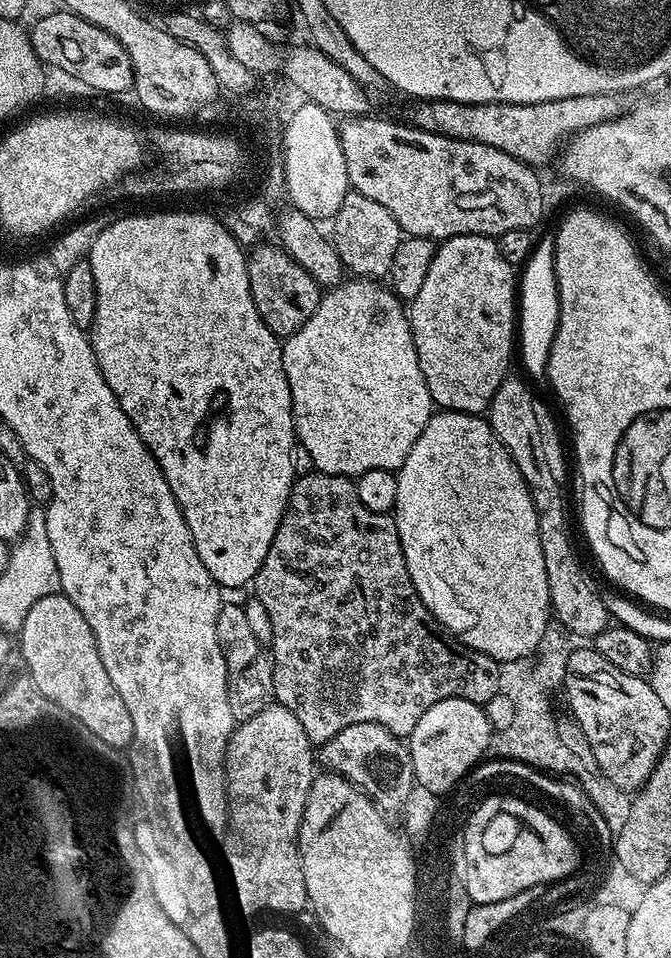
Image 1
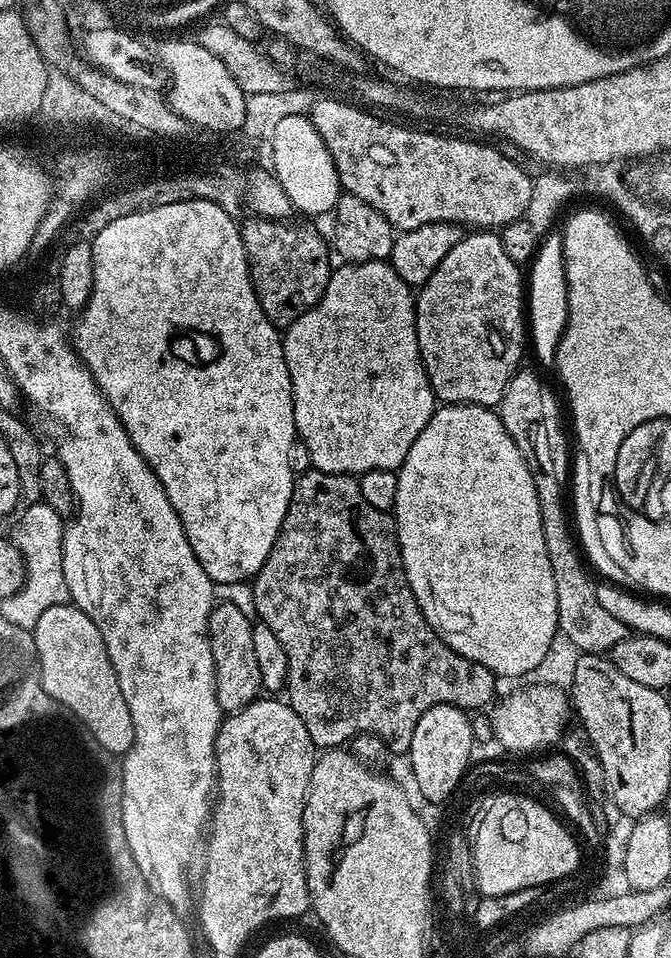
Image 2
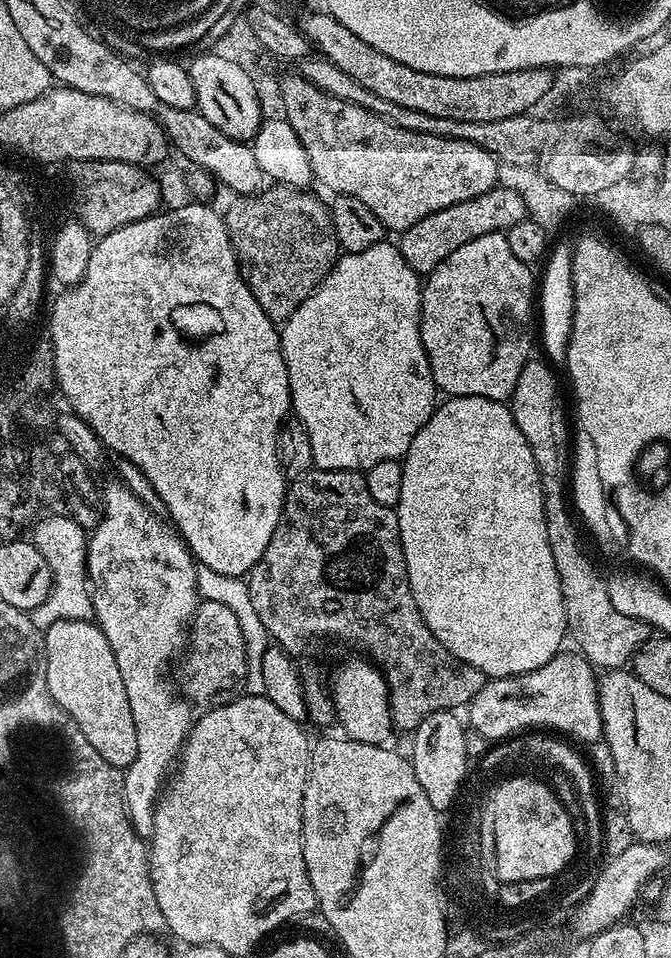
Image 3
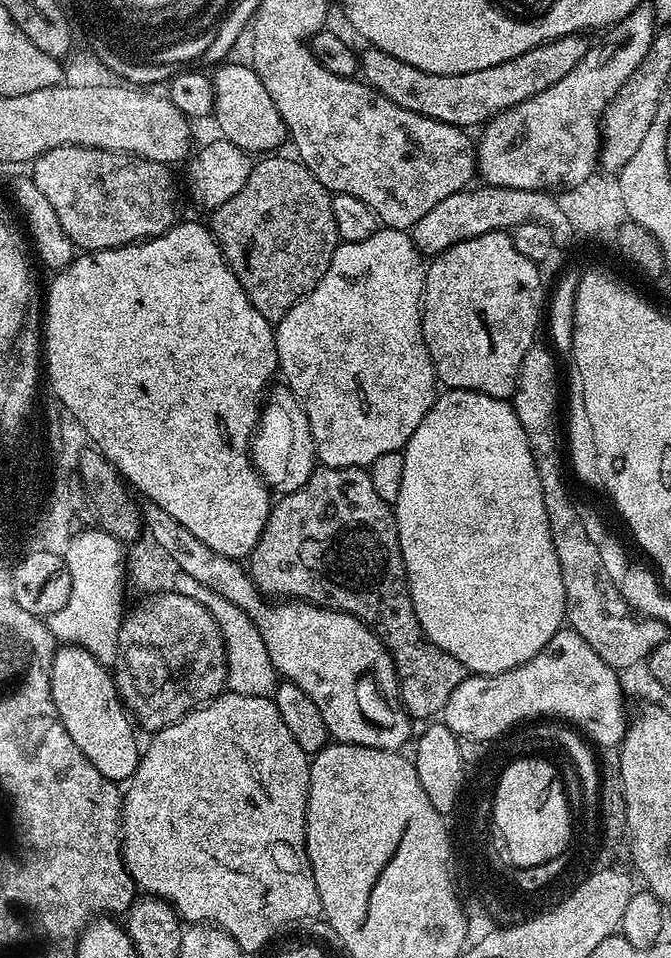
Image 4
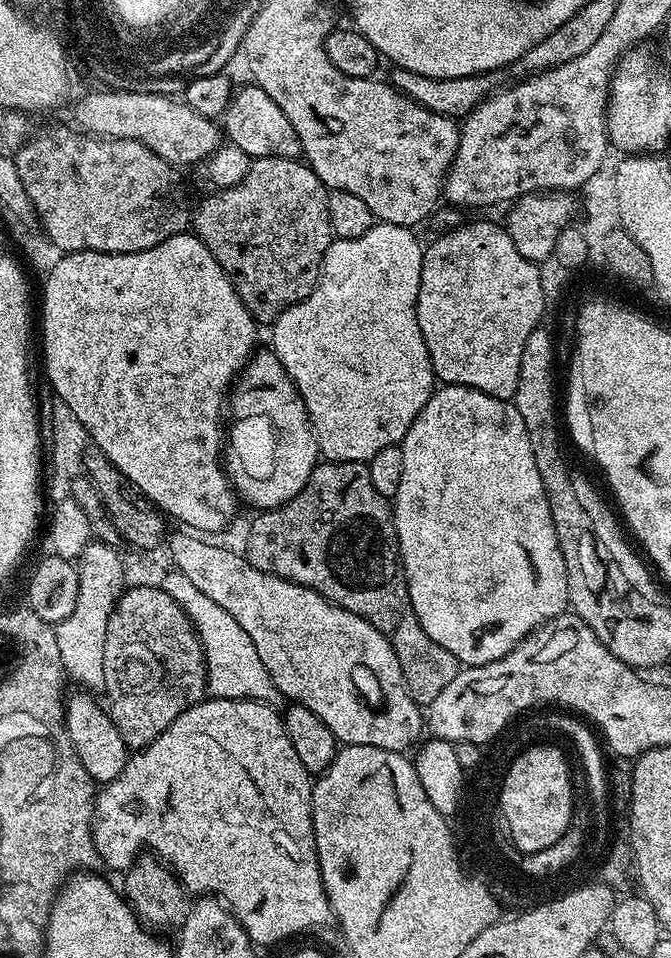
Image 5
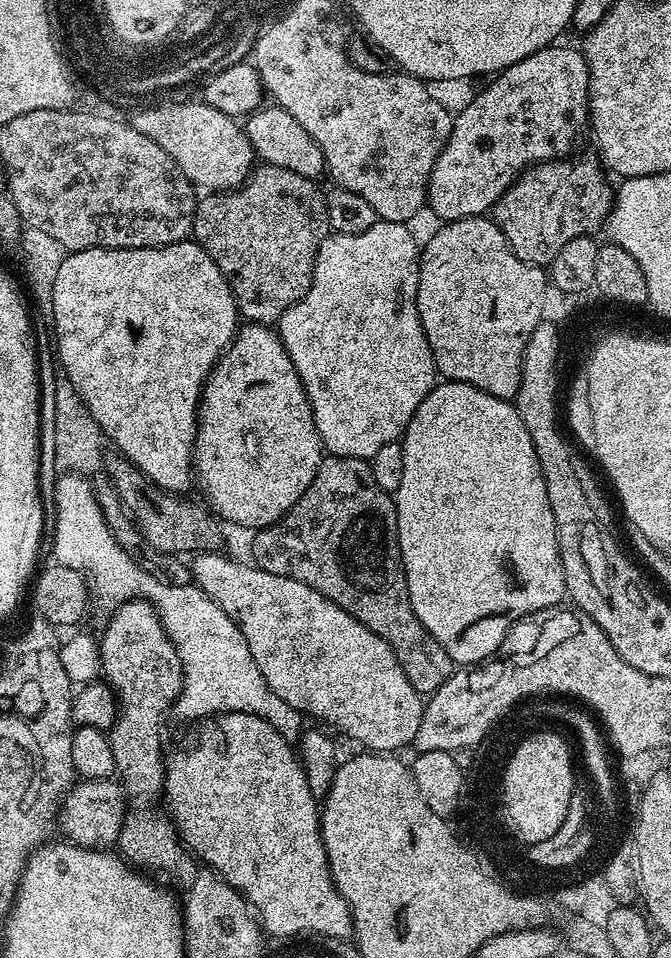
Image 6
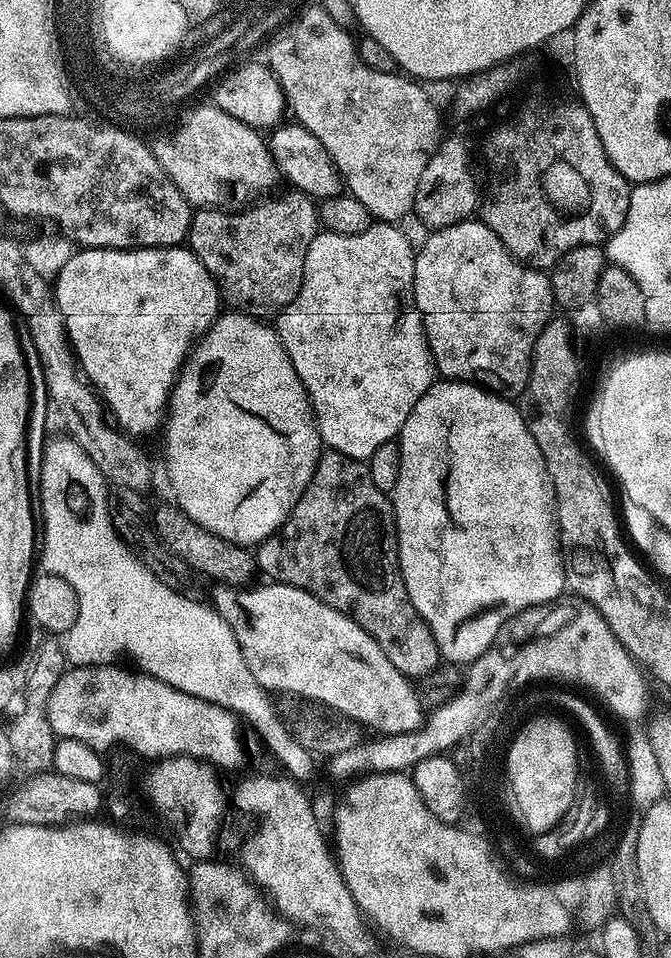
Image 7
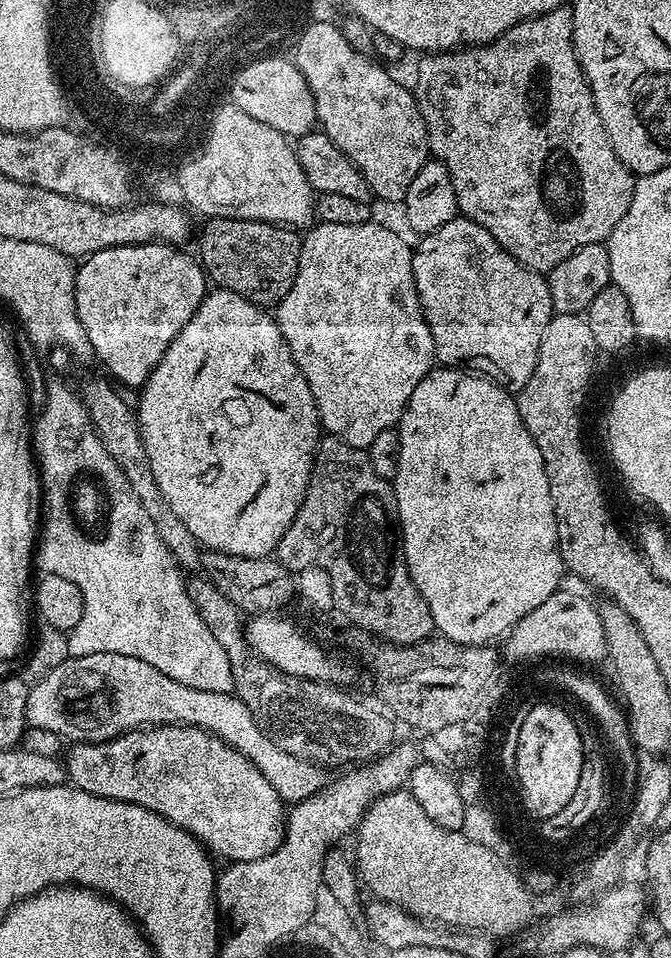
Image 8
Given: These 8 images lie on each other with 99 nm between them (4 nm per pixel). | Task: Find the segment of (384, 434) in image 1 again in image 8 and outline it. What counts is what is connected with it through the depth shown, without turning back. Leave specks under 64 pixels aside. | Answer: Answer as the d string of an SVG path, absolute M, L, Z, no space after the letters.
M371 222L362 226L334 226L317 223L311 230L303 233L298 258L298 274L294 278L294 286L290 286L286 298L274 308L276 324L282 330L282 338L286 338L286 346L290 346L290 354L294 362L302 378L306 378L306 386L310 386L310 394L314 394L314 402L320 415L323 431L329 436L346 442L351 448L367 450L370 442L378 438L378 434L382 434L387 428L396 428L410 402L410 394L414 394L414 386L418 386L418 382L422 382L422 378L426 378L426 374L432 371L437 363L434 338L424 321L420 299L414 286L412 254L413 249L403 245L397 235Z

